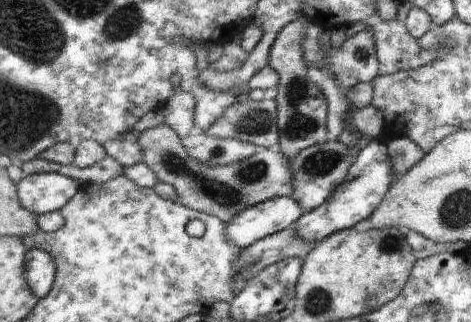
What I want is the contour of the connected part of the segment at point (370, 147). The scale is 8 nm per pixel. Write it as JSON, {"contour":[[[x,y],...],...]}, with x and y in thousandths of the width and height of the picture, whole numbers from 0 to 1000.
{"contour":[[[815,429],[790,435],[760,475],[756,497],[739,525],[737,559],[715,584],[696,624],[688,624],[673,649],[645,668],[628,686],[628,717],[645,748],[675,748],[705,733],[709,724],[745,711],[760,689],[781,683],[811,630],[815,606],[837,562],[832,512],[824,484],[824,457]]]}

